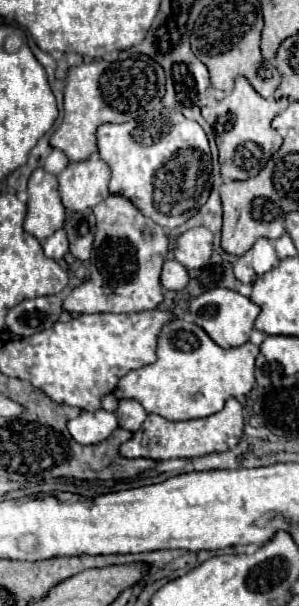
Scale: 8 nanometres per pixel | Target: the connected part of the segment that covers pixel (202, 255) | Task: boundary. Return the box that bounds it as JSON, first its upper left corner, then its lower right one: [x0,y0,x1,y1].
[174,227,212,269]

